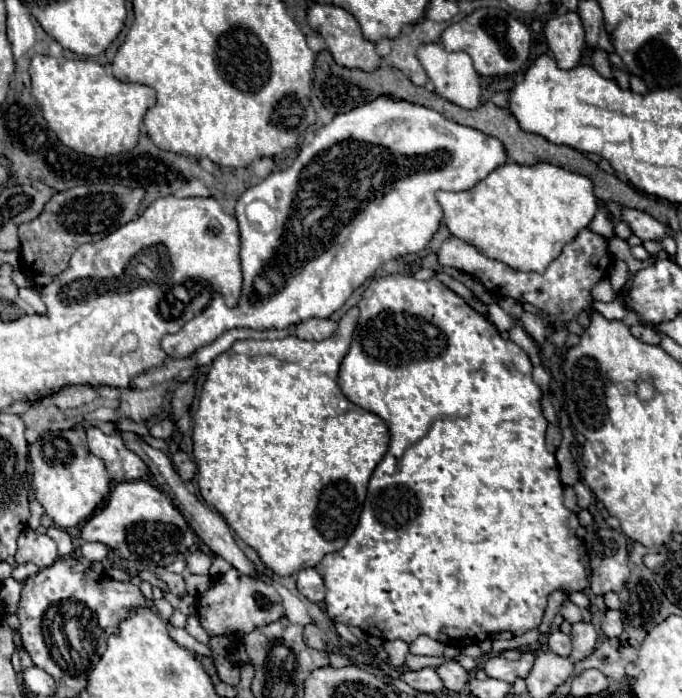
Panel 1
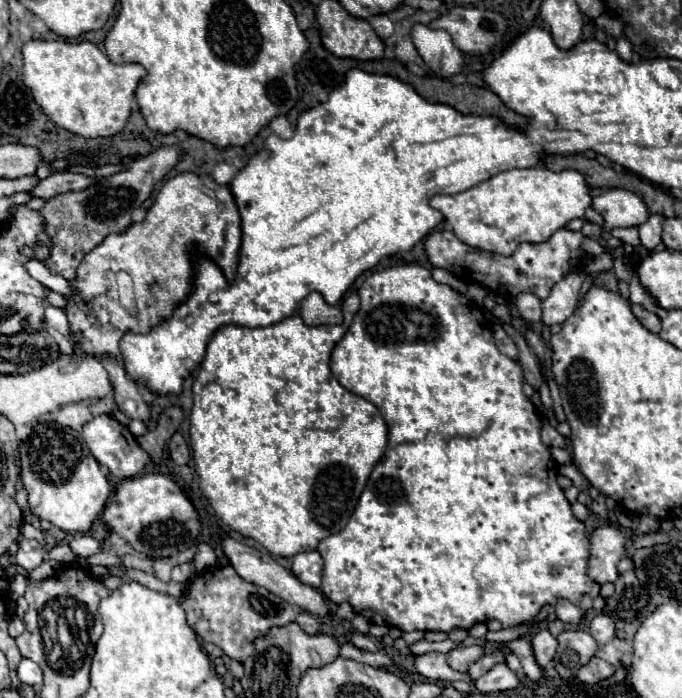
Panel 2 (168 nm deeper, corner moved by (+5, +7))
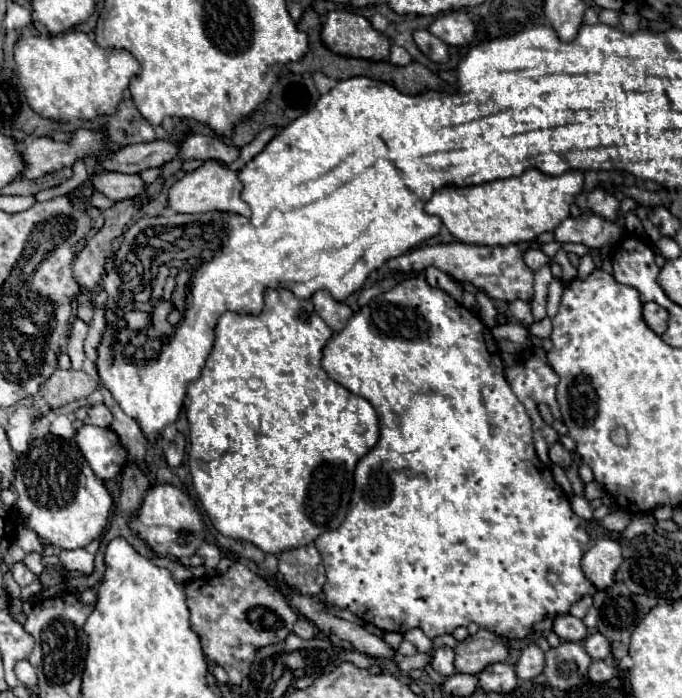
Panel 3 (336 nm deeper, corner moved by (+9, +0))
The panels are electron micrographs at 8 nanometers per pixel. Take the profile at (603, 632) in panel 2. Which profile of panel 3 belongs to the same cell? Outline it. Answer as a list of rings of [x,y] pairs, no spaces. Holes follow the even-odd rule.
[[[600,631],[588,633],[588,637],[582,641],[582,645],[586,647],[586,651],[592,659],[604,659],[610,653],[610,643]]]

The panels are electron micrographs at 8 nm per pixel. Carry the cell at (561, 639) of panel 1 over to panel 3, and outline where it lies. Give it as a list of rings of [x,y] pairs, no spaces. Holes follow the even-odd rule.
[[[528,645],[522,649],[522,655],[516,663],[518,679],[534,679],[544,669],[544,651],[538,645]]]

